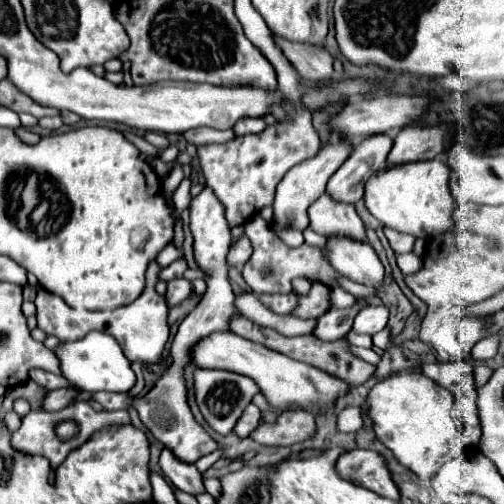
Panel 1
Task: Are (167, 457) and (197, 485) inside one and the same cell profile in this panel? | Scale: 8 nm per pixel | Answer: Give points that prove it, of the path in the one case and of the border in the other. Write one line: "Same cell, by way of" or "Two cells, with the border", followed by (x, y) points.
Same cell, by way of (188, 472)

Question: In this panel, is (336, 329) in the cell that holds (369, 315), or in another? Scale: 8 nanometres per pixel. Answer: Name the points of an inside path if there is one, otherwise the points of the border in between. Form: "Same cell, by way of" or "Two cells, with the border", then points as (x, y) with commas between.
Two cells, with the border (352, 329), (355, 316), (358, 314), (358, 311), (365, 304)

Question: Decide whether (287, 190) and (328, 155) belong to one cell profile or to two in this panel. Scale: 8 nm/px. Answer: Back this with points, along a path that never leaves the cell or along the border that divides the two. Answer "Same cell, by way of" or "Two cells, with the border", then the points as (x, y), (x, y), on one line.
Same cell, by way of (288, 183)

